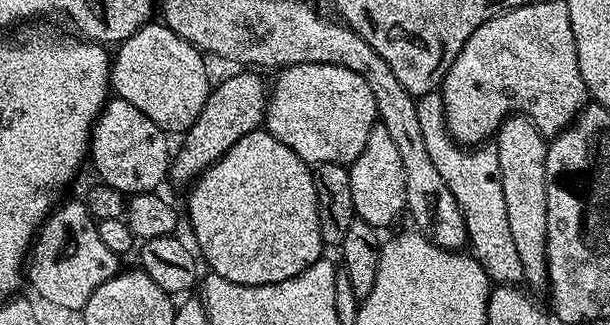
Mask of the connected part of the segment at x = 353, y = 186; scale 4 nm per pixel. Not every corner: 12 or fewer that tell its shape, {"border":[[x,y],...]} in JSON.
{"border":[[382,125],[348,167],[356,218],[383,229],[406,211],[406,173]]}

